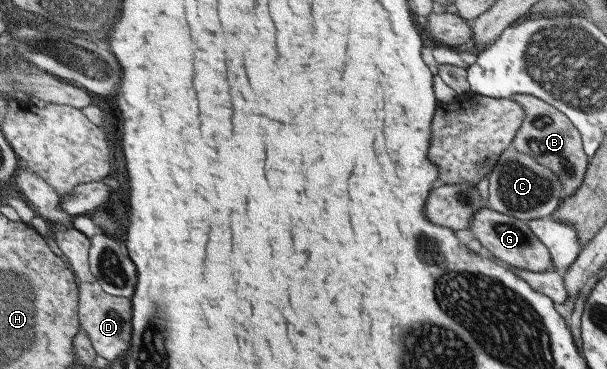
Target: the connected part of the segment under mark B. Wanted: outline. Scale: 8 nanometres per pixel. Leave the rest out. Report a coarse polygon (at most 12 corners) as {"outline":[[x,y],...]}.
{"outline":[[527,94],[512,149],[554,171],[563,196],[589,164],[577,128]]}

